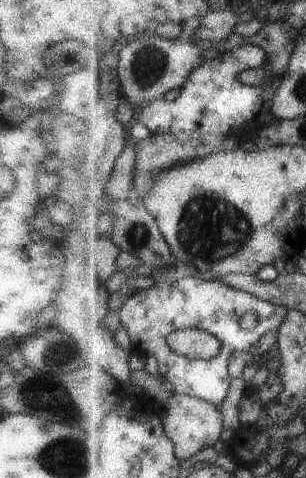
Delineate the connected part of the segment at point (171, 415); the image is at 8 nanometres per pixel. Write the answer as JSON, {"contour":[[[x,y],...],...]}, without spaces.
{"contour":[[[176,393],[166,406],[163,422],[166,423],[166,432],[176,443],[179,459],[190,460],[192,456],[200,454],[202,450],[216,446],[220,442],[225,426],[224,412],[221,407],[211,402],[190,395]]]}

